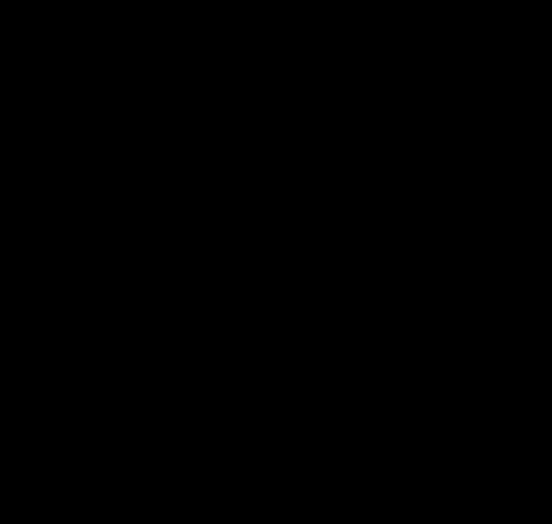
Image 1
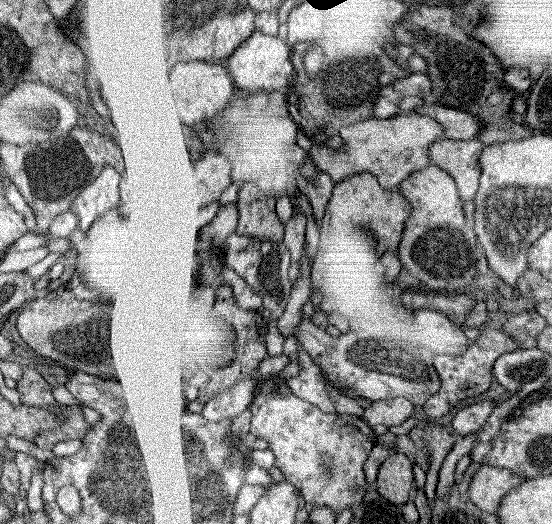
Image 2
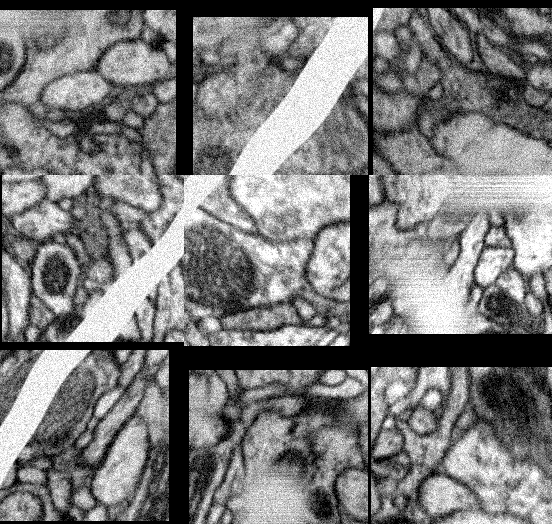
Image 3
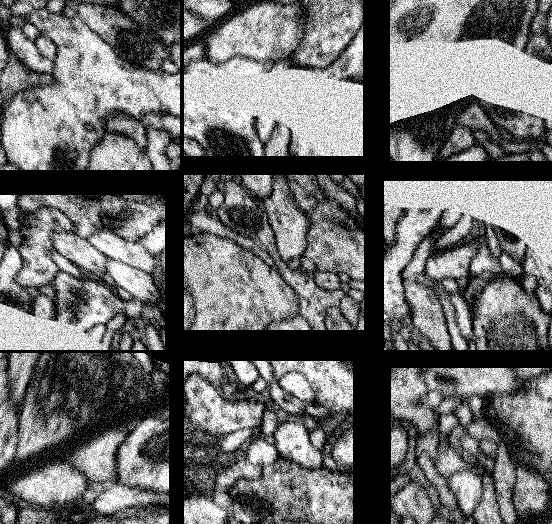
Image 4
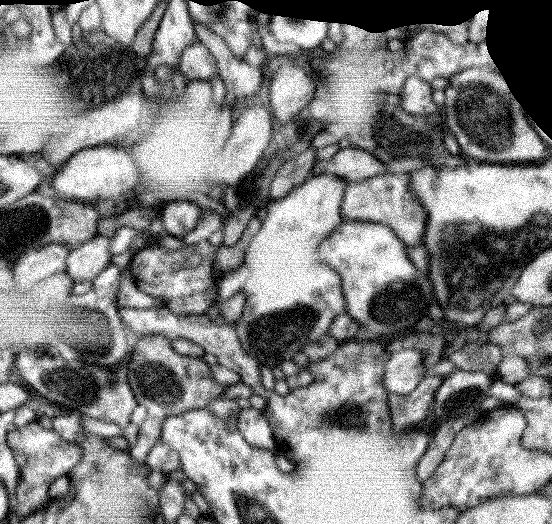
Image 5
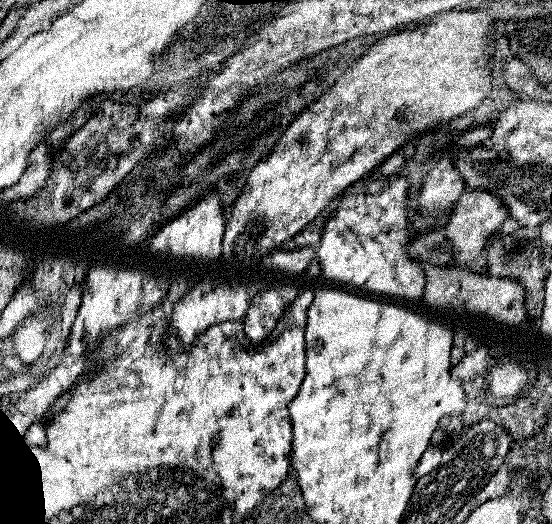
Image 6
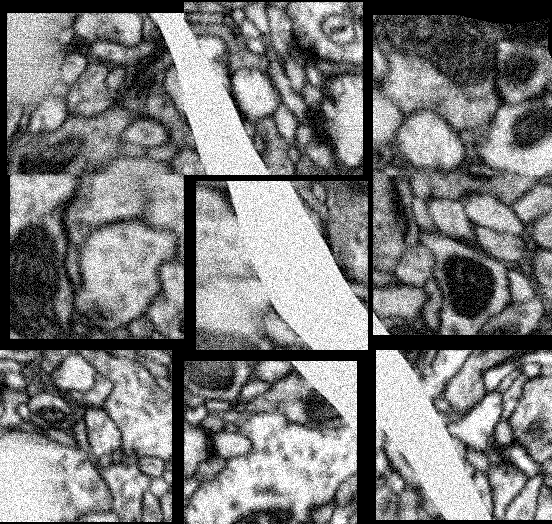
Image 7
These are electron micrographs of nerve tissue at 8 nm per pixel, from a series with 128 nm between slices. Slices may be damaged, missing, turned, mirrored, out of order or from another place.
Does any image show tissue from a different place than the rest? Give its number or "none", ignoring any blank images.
6

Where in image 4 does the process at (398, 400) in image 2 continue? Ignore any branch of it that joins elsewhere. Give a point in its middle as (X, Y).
(329, 281)

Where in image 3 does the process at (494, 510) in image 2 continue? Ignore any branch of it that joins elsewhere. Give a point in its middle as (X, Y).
(444, 494)

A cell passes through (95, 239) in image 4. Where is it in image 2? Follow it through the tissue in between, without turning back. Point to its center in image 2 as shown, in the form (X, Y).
(107, 192)

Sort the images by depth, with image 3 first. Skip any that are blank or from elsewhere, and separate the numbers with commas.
3, 4, 7, 5, 2

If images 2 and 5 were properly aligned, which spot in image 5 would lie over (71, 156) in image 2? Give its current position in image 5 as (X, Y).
(28, 216)

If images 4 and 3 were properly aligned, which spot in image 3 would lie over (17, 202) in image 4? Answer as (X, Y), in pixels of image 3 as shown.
(130, 132)

